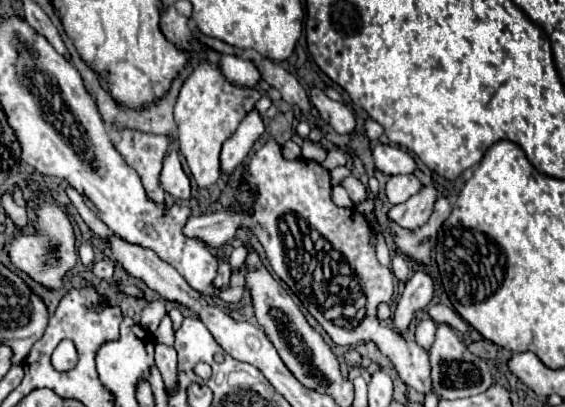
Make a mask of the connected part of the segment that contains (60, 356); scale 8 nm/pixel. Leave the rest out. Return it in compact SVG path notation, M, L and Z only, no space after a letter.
M67 339L61 341L57 345L57 349L53 351L51 361L53 361L53 367L57 371L69 371L69 369L73 369L73 365L77 365L77 349L75 349L75 345L71 341L67 341Z

